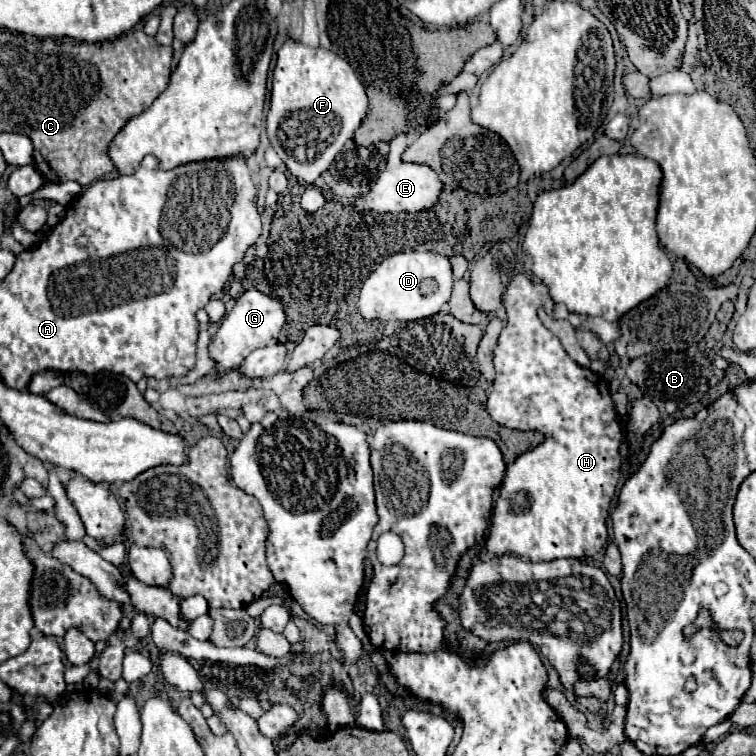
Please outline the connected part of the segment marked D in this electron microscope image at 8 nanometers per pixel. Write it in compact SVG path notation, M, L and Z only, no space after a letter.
M399 252L385 258L371 276L363 282L359 294L359 312L367 320L409 322L429 318L449 302L451 296L451 262L445 256L431 252Z

